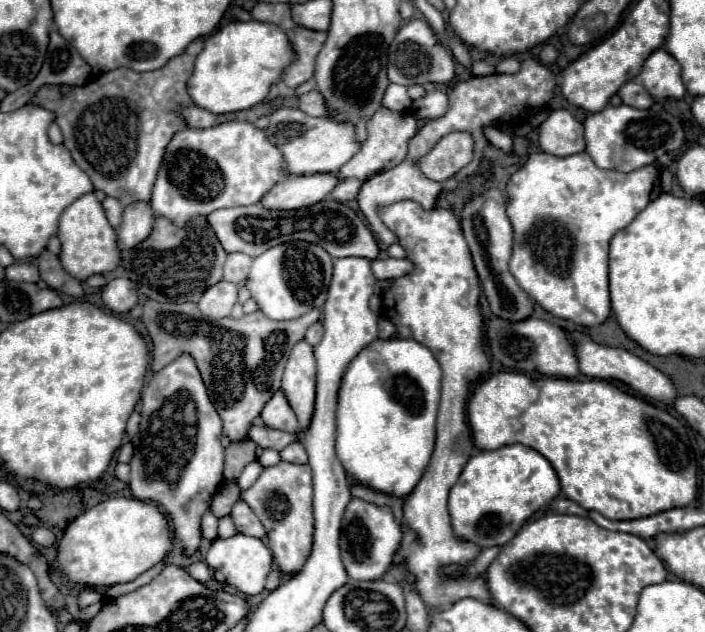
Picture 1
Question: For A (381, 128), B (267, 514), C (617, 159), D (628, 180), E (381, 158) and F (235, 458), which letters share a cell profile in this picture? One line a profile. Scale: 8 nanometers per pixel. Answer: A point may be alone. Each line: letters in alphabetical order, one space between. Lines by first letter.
A E
B
C
D
F

